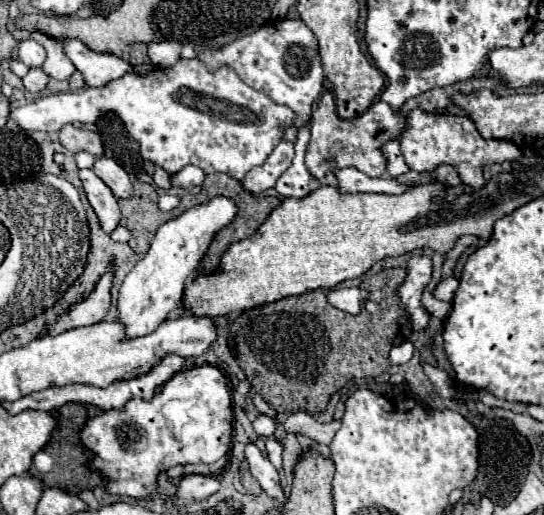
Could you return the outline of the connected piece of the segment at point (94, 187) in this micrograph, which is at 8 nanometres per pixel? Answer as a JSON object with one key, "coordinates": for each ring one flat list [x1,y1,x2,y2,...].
{"coordinates":[[81,169,79,177,83,183,83,189,87,193,87,199,93,207,95,215,99,217,101,231,109,235,119,225,119,219,121,219,121,211,119,211,119,203,117,203,115,195,91,169]]}

